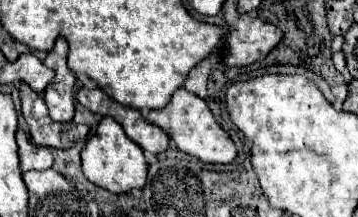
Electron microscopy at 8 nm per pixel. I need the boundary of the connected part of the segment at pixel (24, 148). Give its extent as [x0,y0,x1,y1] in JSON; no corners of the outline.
[17,128,53,170]

